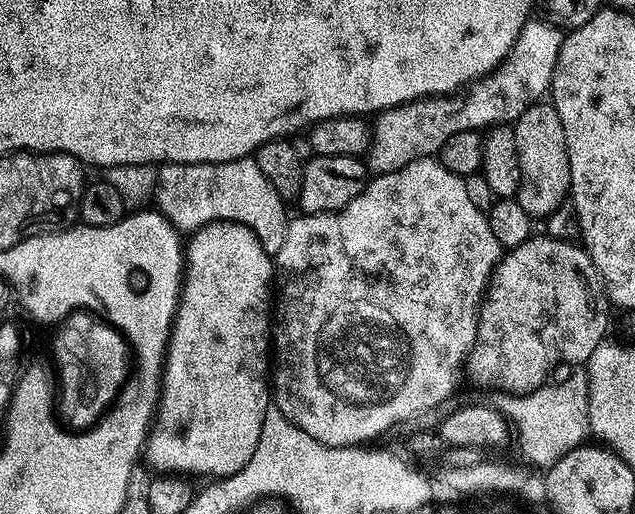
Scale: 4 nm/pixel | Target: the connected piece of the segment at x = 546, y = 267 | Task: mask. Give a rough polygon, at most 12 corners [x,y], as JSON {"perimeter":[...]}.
{"perimeter":[[506,249],[465,376],[524,396],[608,339],[587,249]]}

